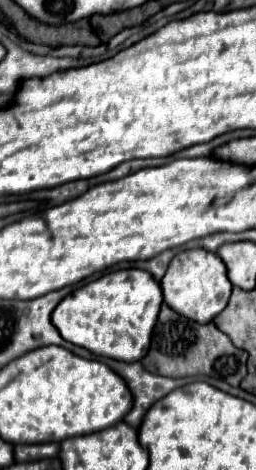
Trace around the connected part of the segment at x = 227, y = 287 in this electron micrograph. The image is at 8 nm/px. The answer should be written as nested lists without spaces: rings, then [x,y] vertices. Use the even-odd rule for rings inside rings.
[[[189,249],[173,257],[165,277],[161,279],[165,303],[179,315],[197,323],[211,323],[227,305],[231,295],[231,281],[227,279],[225,263],[207,249]]]

